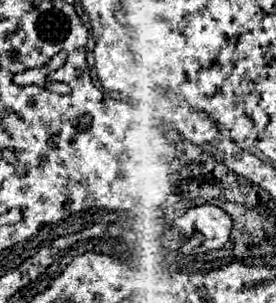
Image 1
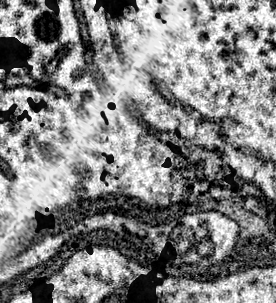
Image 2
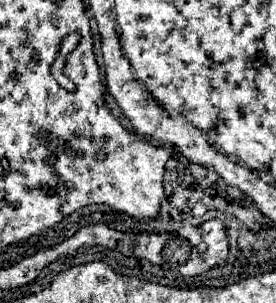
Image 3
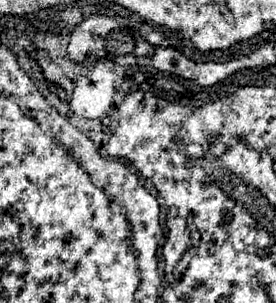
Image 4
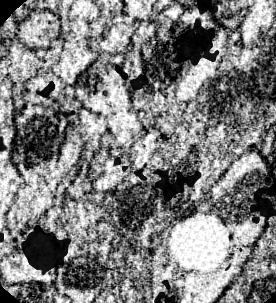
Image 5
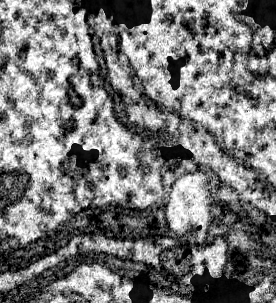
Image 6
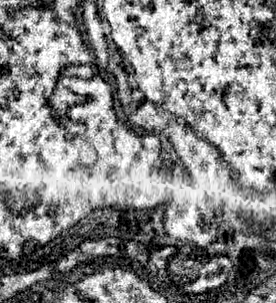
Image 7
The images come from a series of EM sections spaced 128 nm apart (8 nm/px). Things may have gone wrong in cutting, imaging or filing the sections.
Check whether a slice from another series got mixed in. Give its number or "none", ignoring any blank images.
5

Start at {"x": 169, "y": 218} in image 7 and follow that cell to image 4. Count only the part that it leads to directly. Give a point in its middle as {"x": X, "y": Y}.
{"x": 95, "y": 87}

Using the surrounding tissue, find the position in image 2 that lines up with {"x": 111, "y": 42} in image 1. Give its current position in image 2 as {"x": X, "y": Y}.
{"x": 105, "y": 44}

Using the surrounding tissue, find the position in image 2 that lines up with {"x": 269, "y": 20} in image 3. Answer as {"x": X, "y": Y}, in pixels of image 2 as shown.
{"x": 274, "y": 12}

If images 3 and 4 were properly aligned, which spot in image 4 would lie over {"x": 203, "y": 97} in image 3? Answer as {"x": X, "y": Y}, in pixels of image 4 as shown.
{"x": 64, "y": 193}

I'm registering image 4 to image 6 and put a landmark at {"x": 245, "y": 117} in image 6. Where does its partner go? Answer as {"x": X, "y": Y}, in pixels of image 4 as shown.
{"x": 27, "y": 166}

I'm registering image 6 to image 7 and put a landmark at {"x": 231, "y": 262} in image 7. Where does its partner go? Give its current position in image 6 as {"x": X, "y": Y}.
{"x": 222, "y": 262}

